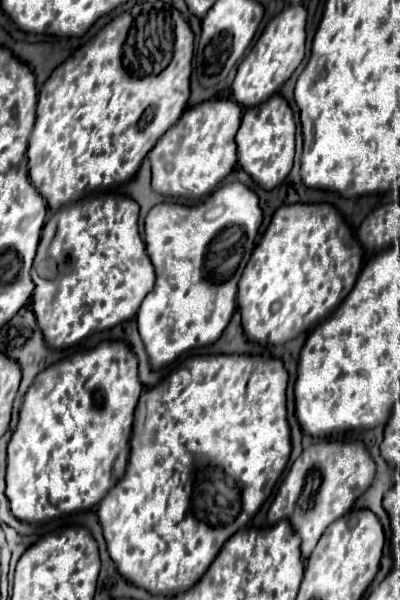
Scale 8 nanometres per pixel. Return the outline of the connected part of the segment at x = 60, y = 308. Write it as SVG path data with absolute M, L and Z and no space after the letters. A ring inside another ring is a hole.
M101 195L93 199L83 199L77 203L63 205L51 215L47 225L43 227L31 269L31 277L35 283L31 307L49 347L71 347L95 331L111 329L123 321L129 321L137 313L141 301L155 285L153 263L149 261L149 255L145 251L137 221L139 203L125 195Z

